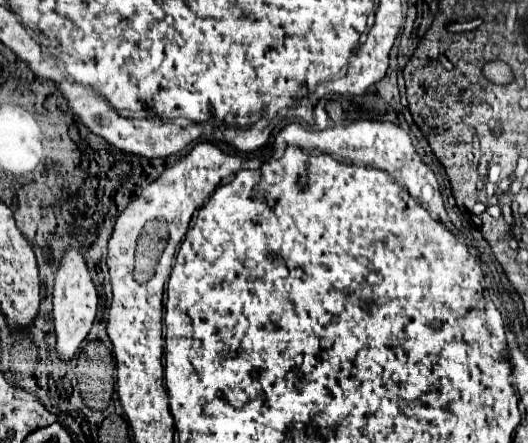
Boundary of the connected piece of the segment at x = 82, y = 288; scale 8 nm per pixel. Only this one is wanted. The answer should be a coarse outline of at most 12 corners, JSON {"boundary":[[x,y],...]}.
{"boundary":[[69,249],[53,289],[55,351],[71,361],[95,321],[97,289]]}

